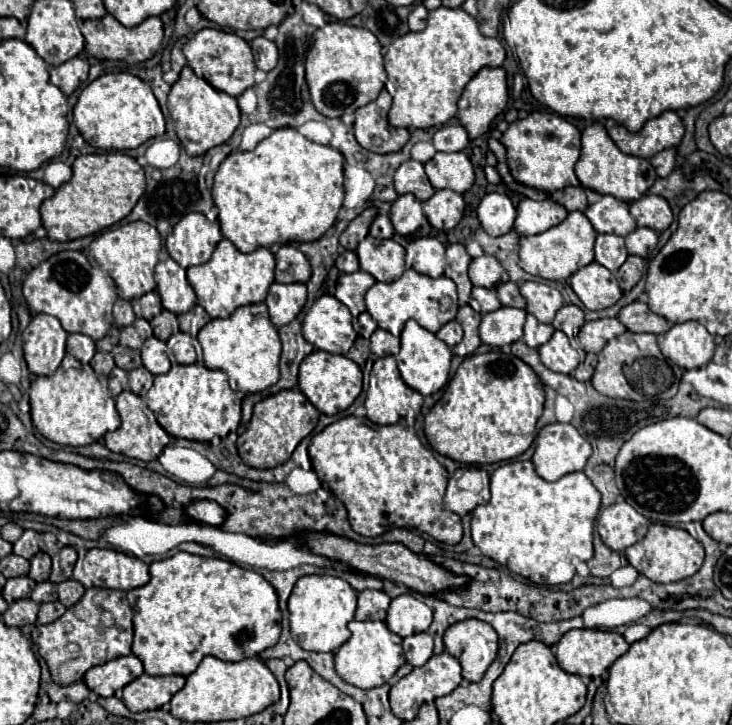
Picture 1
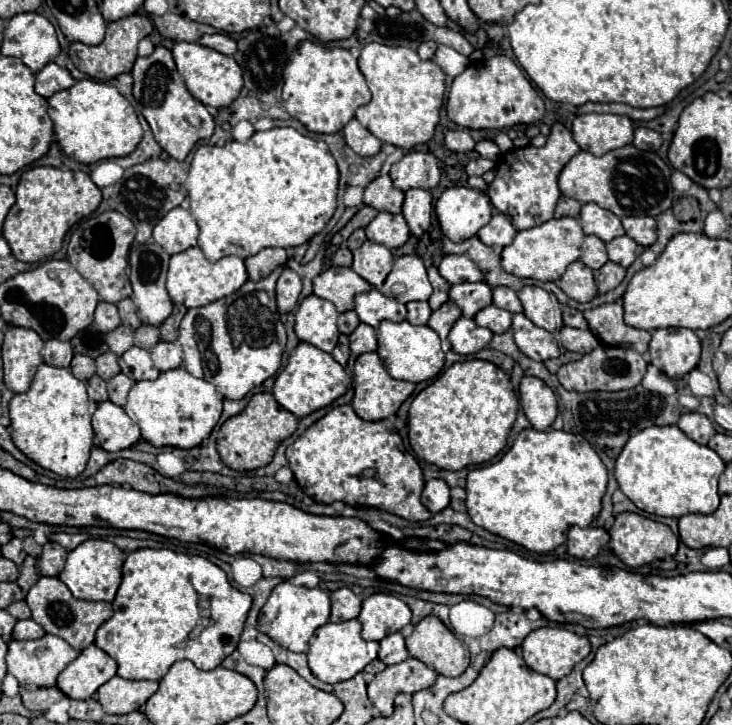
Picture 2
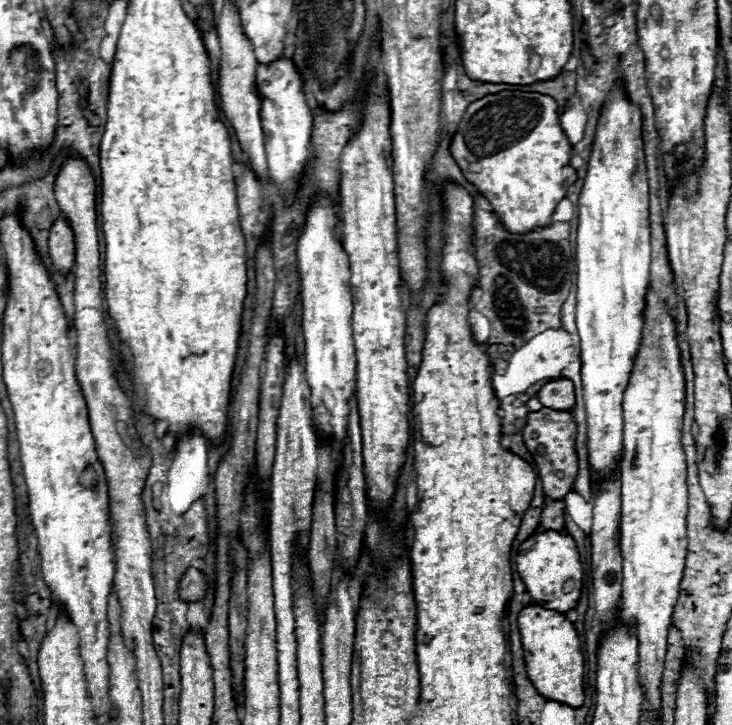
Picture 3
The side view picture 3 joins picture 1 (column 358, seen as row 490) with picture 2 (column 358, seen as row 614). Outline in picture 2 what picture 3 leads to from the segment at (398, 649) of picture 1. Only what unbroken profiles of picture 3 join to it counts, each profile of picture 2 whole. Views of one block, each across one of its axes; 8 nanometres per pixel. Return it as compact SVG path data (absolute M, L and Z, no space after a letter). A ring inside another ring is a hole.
M346 620L346 622L328 622L316 630L316 634L310 638L310 650L308 650L308 666L312 674L328 684L344 682L348 678L354 678L358 672L364 670L366 664L376 660L378 656L378 642L366 642L360 638L360 622L358 620Z

